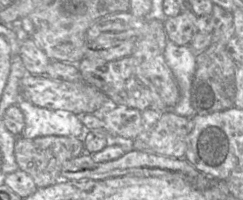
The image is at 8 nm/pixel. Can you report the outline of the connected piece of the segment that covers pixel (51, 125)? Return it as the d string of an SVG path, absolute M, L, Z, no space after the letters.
M20 99L17 103L24 116L24 129L20 136L33 139L44 136L81 138L84 126L80 116L64 110L49 110Z

